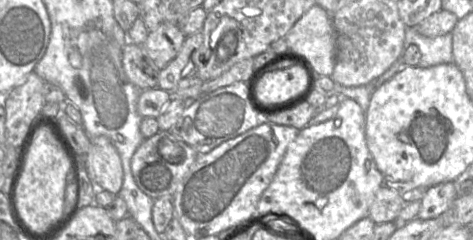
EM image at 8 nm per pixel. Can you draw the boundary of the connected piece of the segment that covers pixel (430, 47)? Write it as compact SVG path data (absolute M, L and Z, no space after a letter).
M406 27L405 41L406 46L415 44L420 50L421 58L417 65L419 67L426 68L453 62L452 32L436 37L426 37L414 27Z

